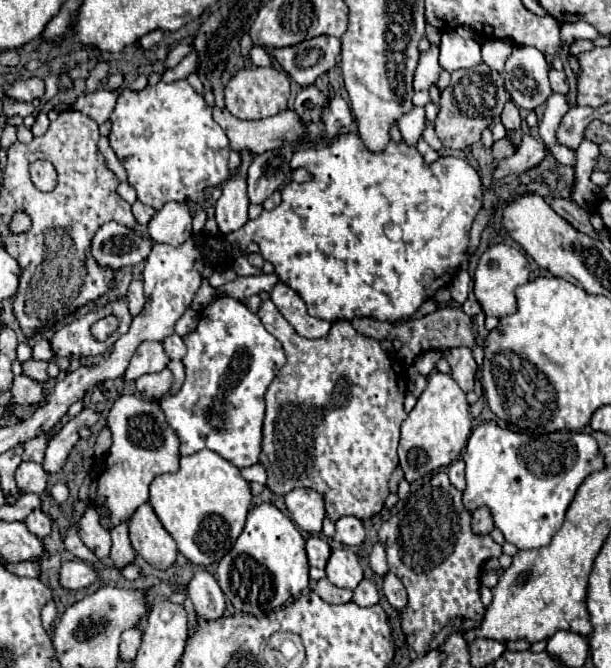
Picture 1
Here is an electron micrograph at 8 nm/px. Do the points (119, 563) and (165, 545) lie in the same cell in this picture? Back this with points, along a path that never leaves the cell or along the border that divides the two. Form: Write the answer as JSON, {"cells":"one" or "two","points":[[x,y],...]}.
{"cells":"two","points":[[128,522],[129,538],[131,544],[133,545],[133,548],[135,549],[136,555]]}

